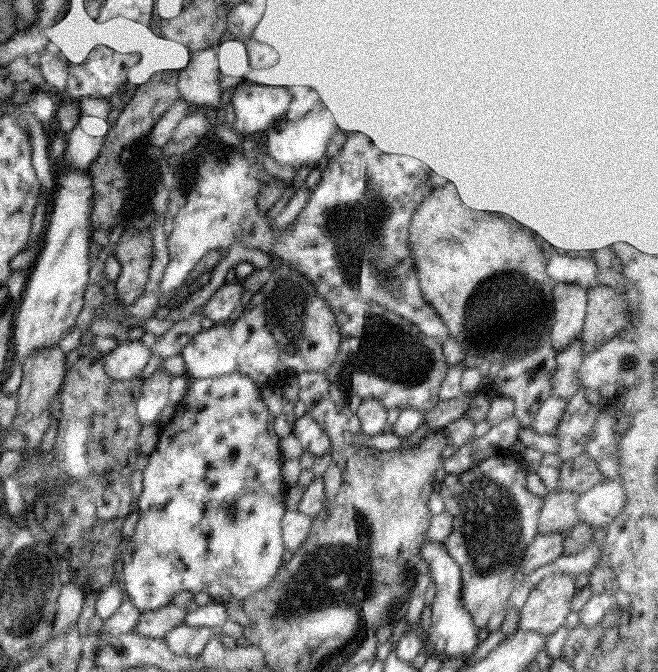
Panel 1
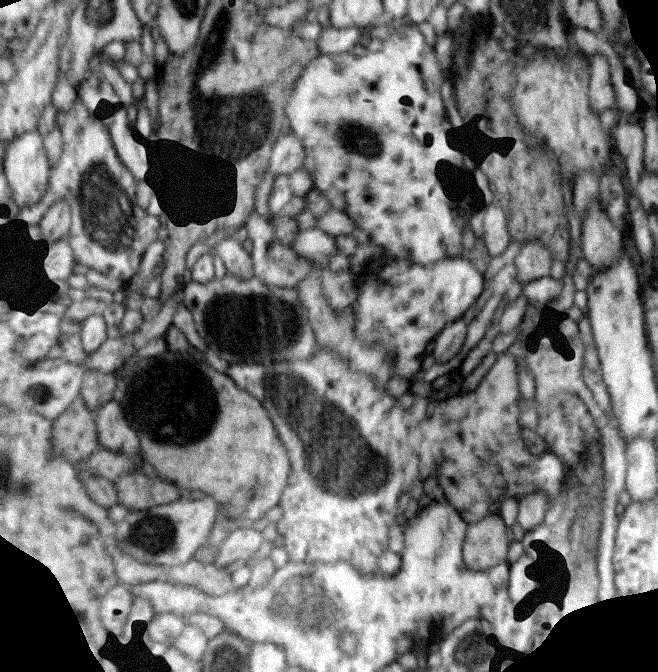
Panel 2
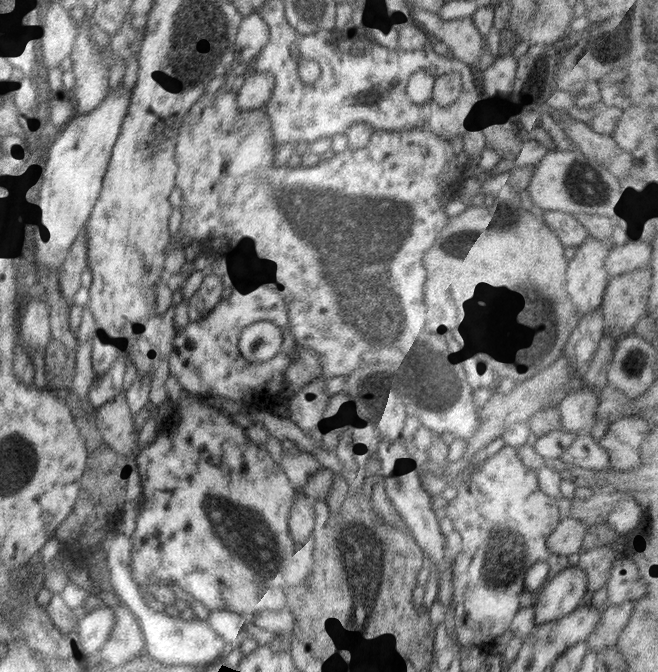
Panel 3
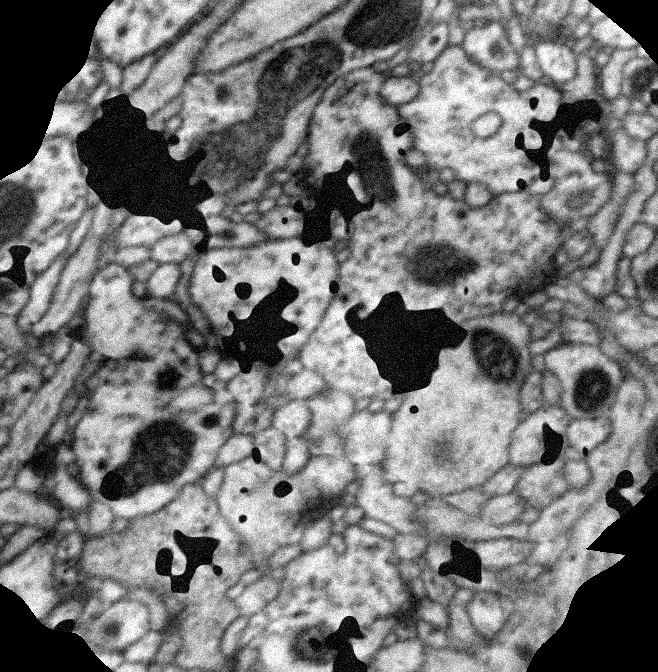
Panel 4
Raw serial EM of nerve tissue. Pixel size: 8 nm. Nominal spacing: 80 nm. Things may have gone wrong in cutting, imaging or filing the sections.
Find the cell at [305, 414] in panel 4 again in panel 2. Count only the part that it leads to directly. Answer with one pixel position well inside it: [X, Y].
[237, 262]

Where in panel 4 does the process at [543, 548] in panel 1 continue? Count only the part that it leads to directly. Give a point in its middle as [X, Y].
[404, 658]

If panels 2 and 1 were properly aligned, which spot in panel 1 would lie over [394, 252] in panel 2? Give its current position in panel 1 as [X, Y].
[259, 400]

